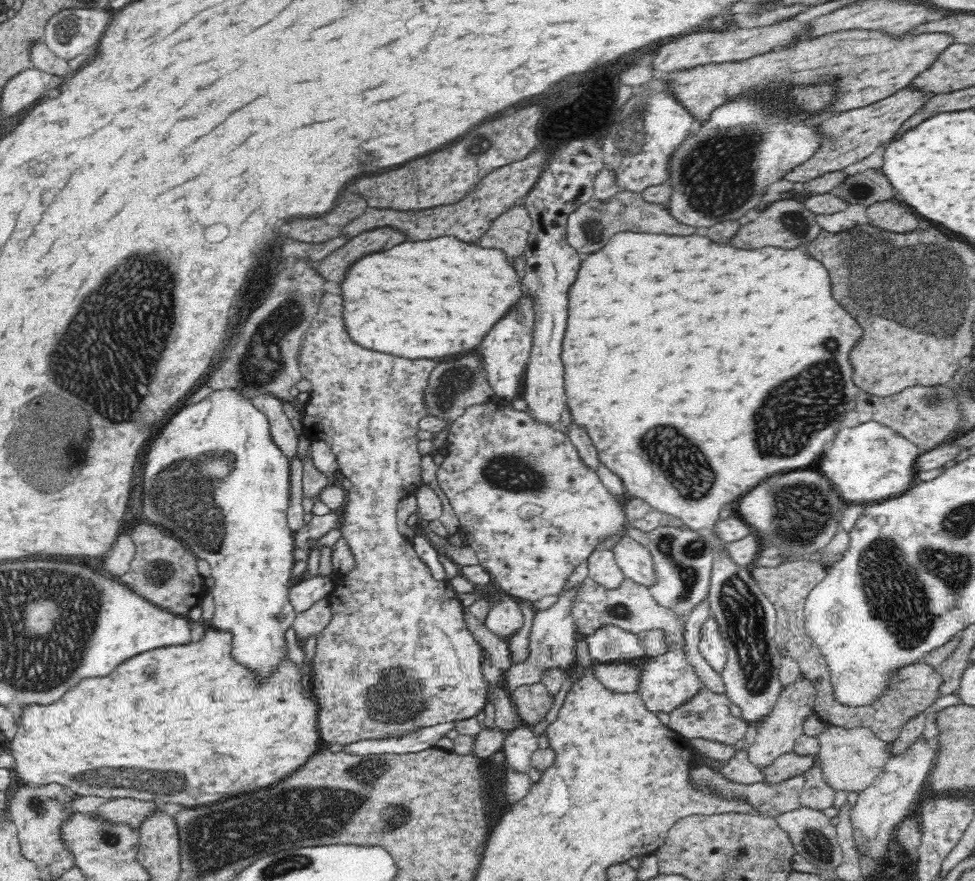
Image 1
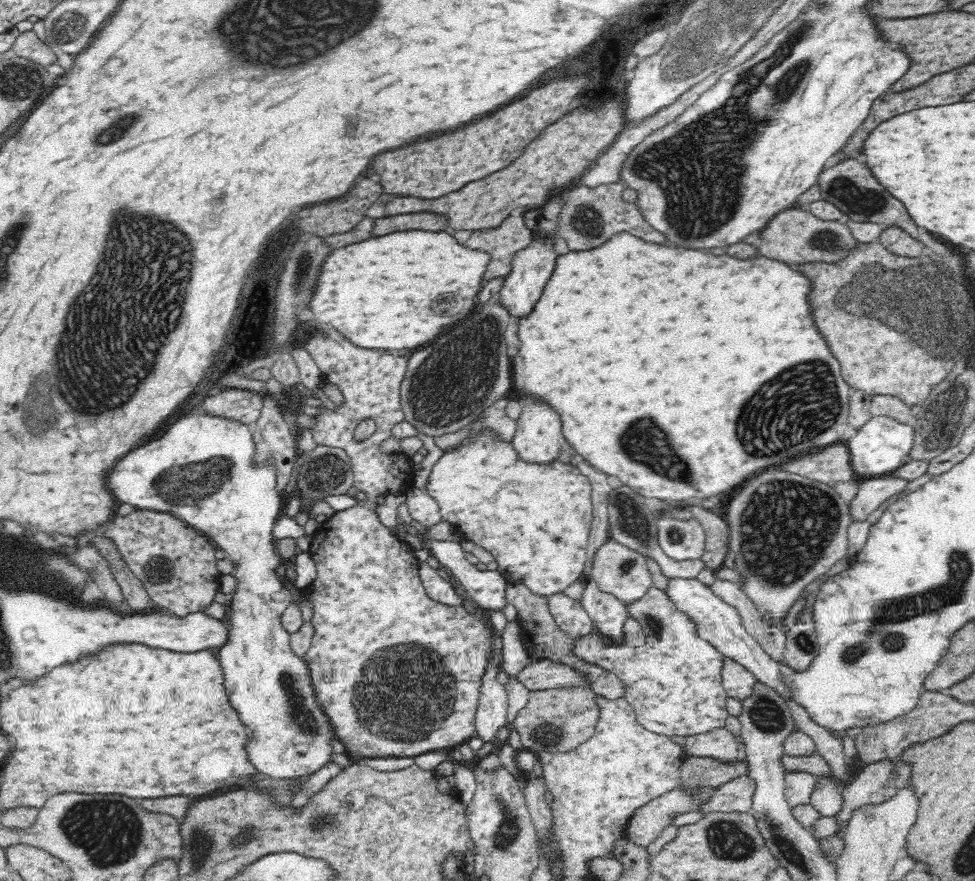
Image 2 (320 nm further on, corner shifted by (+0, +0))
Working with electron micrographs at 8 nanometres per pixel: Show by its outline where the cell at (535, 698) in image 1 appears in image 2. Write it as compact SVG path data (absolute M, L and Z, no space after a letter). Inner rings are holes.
M556 688L556 689L540 689L531 690L528 704L520 710L514 727L519 731L521 736L521 745L524 749L530 749L534 752L564 752L578 746L580 742L588 740L593 734L594 727L599 717L598 709L595 703L595 693L590 688Z

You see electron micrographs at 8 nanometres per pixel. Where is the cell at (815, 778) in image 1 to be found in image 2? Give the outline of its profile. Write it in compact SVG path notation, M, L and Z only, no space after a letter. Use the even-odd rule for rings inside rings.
M816 775L815 785L810 794L811 806L822 816L836 816L843 809L842 786L833 775Z

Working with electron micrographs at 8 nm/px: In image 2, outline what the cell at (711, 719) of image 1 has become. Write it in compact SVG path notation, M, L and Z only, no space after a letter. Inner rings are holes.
M725 727L683 737L683 750L686 754L716 758L722 762L736 762L744 756L744 752L738 752L738 742L734 734L728 732Z

